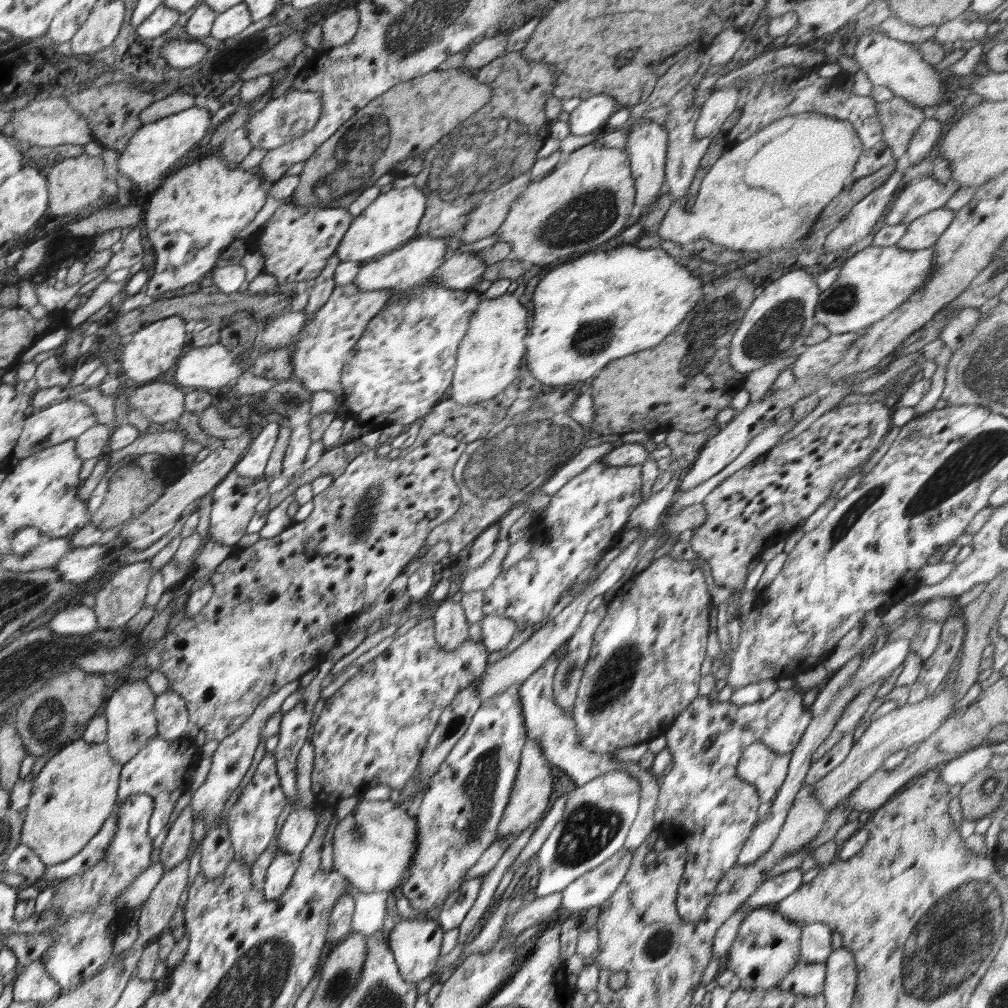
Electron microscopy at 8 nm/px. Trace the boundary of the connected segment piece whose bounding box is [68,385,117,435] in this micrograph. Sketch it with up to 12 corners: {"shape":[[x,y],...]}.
{"shape":[[83,385],[68,390],[69,399],[88,405],[96,423],[110,435],[115,427],[116,394],[102,394],[99,387]]}

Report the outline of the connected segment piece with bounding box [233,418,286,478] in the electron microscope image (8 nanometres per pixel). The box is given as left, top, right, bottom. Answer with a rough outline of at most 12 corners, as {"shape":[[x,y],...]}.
{"shape":[[271,418],[234,465],[240,476],[263,476],[286,419]]}

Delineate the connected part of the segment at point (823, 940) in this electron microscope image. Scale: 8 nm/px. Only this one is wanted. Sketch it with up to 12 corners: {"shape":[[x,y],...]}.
{"shape":[[821,922],[802,924],[799,955],[825,962],[832,930]]}

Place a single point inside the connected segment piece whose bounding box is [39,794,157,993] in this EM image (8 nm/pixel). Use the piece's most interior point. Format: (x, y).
(84, 942)

